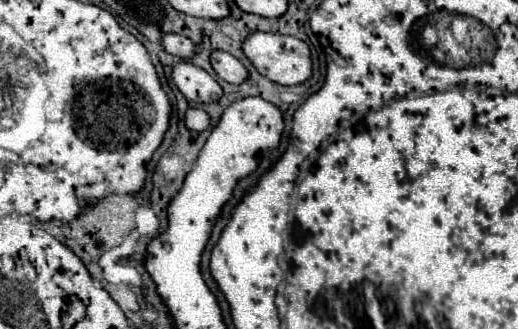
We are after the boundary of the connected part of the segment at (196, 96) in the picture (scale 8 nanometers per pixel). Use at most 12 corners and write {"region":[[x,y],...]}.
{"region":[[183,60],[173,82],[195,104],[223,94],[209,72]]}

